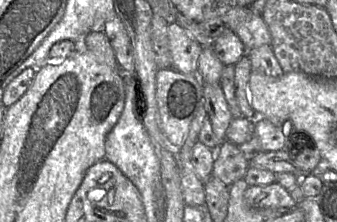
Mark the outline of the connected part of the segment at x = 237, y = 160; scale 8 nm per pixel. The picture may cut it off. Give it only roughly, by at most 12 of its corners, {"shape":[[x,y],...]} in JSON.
{"shape":[[225,139],[212,176],[229,187],[244,178],[249,161]]}

